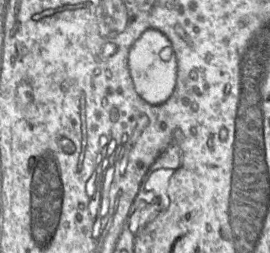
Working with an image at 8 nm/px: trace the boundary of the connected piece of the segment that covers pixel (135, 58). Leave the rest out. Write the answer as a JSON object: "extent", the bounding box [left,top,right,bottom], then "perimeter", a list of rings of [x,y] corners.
{"extent":[128,29,177,105],"perimeter":[[[149,29],[139,37],[130,49],[128,67],[136,92],[148,104],[161,105],[173,94],[177,82],[176,53],[160,31]]]}

